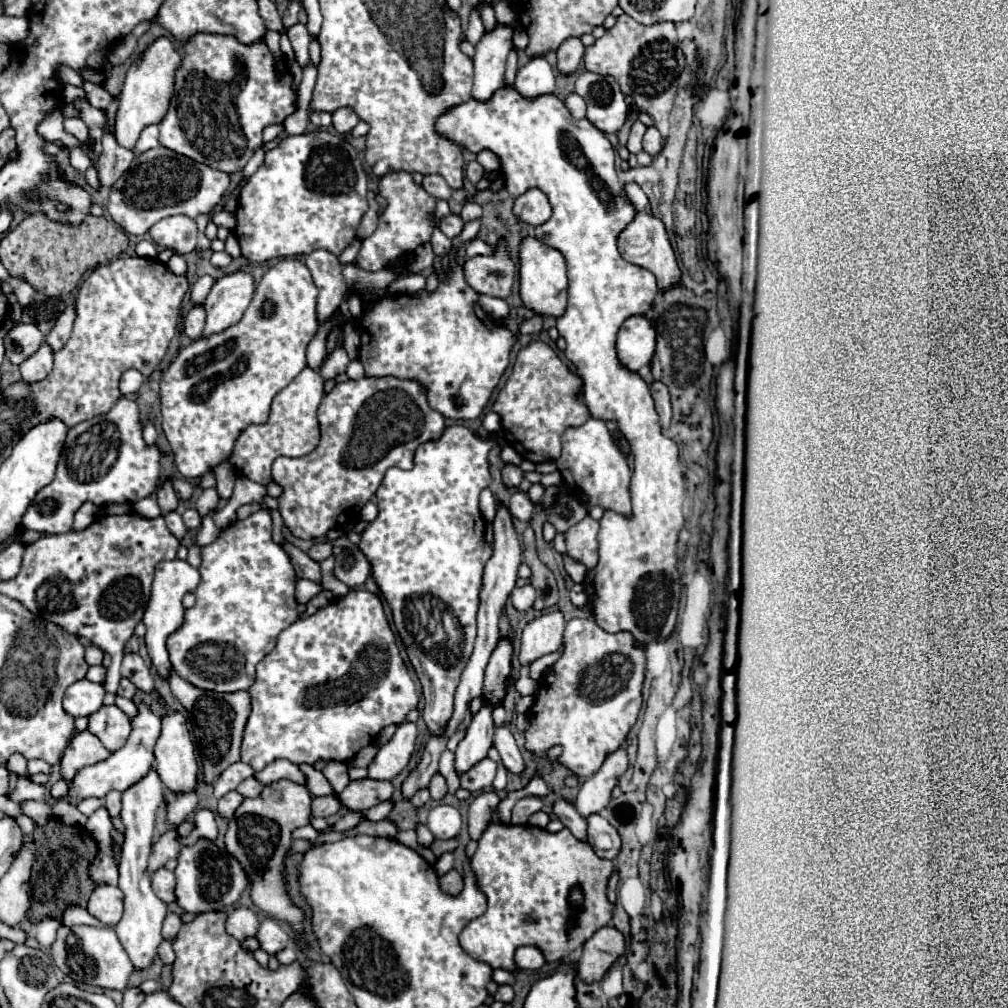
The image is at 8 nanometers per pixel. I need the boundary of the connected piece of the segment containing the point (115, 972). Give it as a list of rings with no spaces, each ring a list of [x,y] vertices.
[[[61,925],[57,929],[57,939],[51,945],[51,955],[55,965],[73,981],[95,985],[101,989],[123,991],[127,987],[131,973],[135,971],[113,929],[97,929],[87,925],[75,925],[75,927]]]

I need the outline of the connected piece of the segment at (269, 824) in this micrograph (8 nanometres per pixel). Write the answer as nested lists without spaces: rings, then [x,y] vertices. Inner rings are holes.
[[[279,779],[277,783],[271,783],[263,789],[263,795],[255,799],[243,799],[243,803],[237,807],[233,819],[229,819],[229,827],[225,833],[225,849],[231,853],[243,867],[247,879],[249,879],[249,895],[251,901],[269,917],[287,923],[295,935],[297,947],[301,951],[309,949],[309,943],[303,937],[305,927],[305,913],[301,907],[297,907],[289,893],[285,883],[285,855],[291,849],[293,843],[293,831],[297,827],[311,823],[311,793],[307,787],[297,785],[289,779]]]

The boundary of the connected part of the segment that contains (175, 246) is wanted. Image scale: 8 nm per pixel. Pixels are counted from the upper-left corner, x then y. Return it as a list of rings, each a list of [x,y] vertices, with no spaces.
[[[175,215],[175,217],[165,217],[157,221],[149,229],[151,239],[167,249],[173,249],[179,255],[191,253],[197,245],[197,225],[193,219],[185,215]]]

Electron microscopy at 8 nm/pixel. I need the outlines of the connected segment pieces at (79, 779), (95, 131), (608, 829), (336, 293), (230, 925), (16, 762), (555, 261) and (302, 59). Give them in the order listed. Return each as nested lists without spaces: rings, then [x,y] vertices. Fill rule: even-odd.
[[[139,703],[137,705],[137,715],[131,717],[131,735],[125,741],[125,747],[121,747],[119,751],[113,751],[109,759],[95,763],[95,765],[87,765],[81,771],[77,771],[77,775],[73,777],[71,785],[69,785],[69,795],[65,795],[63,801],[67,803],[79,803],[83,799],[89,797],[105,797],[109,791],[125,791],[127,787],[131,787],[133,783],[137,783],[153,765],[153,745],[159,737],[161,731],[161,719],[157,715],[153,715],[153,711],[149,709],[147,703]]]
[[[75,101],[75,107],[81,111],[81,119],[89,127],[89,137],[93,141],[91,143],[93,153],[99,155],[101,153],[101,135],[103,135],[103,127],[105,127],[105,113],[101,109],[91,107],[87,101]]]
[[[591,815],[587,823],[589,823],[587,843],[593,847],[593,851],[603,859],[615,859],[621,849],[621,837],[617,829],[601,815]]]
[[[317,249],[305,257],[305,265],[309,267],[313,281],[319,289],[317,297],[317,319],[319,325],[327,323],[335,309],[341,305],[341,299],[345,295],[347,285],[341,275],[341,263],[337,261],[337,255],[325,249]]]
[[[237,907],[229,913],[225,929],[229,931],[229,935],[233,935],[235,939],[243,941],[245,937],[253,937],[259,929],[259,917],[255,911],[247,909],[247,907]]]
[[[15,753],[15,755],[7,761],[7,767],[9,767],[9,771],[13,771],[13,773],[17,773],[17,775],[25,775],[25,773],[27,773],[27,759],[25,759],[23,755]]]
[[[527,237],[519,249],[519,261],[521,261],[519,289],[521,289],[523,305],[541,317],[549,317],[549,315],[561,317],[567,307],[567,273],[565,273],[563,255],[557,249],[543,245],[539,239]]]
[[[297,23],[297,25],[289,27],[289,29],[285,29],[285,33],[287,33],[287,37],[289,37],[291,45],[293,45],[297,63],[305,69],[305,67],[309,65],[309,41],[311,41],[311,37],[309,37],[305,25]]]

